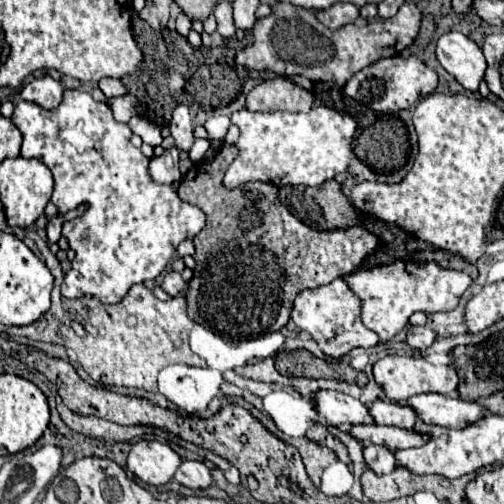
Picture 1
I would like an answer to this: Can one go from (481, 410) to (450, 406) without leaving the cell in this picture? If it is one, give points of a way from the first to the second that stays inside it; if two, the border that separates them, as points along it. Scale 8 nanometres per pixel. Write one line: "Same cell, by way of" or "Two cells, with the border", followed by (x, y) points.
Same cell, by way of (466, 409)

